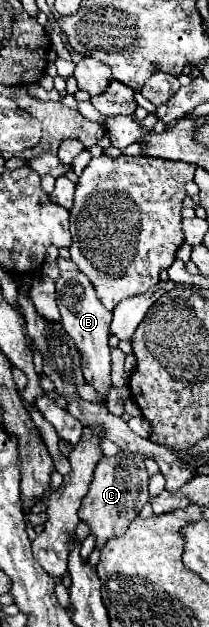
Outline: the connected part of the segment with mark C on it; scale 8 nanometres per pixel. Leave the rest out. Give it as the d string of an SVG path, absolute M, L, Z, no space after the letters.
M119 451L113 457L103 455L93 471L93 481L79 507L79 519L91 525L91 533L97 537L97 545L103 547L109 537L123 535L123 529L137 517L135 513L149 501L149 475L145 469L145 457L129 451Z

